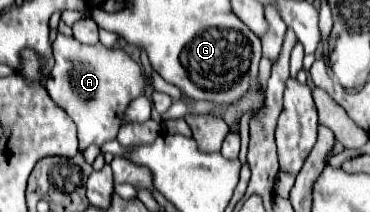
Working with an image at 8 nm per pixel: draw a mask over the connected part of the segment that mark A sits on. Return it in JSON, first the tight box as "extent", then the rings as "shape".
{"extent":[45,33,145,151],"shape":[[[57,33],[57,39],[53,41],[53,55],[55,67],[45,87],[49,97],[75,121],[79,151],[85,151],[89,145],[101,147],[105,141],[115,139],[129,103],[145,93],[141,67],[123,49],[107,49],[101,43],[83,45],[63,33]]]}

